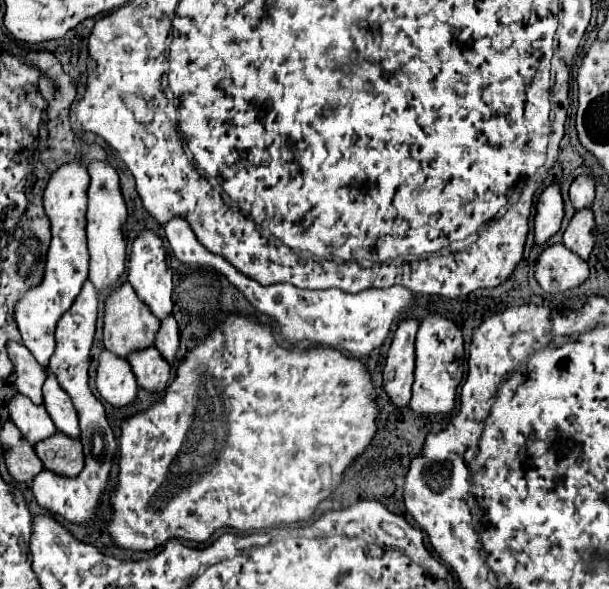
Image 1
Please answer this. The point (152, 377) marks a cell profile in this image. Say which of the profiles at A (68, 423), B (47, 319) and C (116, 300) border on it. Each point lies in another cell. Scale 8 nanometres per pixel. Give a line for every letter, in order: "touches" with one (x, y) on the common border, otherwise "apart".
A: apart
B: apart
C: touches (140, 350)

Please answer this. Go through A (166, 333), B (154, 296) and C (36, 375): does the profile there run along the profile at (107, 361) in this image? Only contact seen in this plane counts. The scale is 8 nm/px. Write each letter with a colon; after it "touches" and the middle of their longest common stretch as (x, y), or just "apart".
A: apart
B: apart
C: apart

